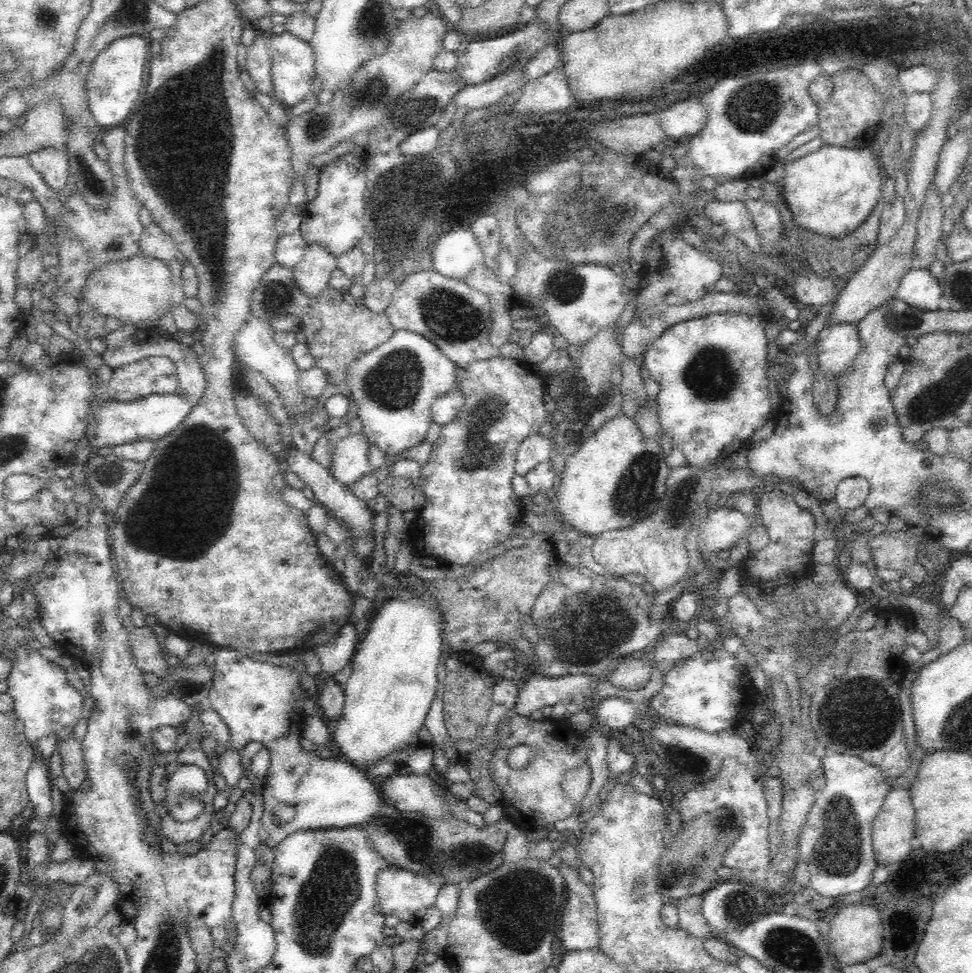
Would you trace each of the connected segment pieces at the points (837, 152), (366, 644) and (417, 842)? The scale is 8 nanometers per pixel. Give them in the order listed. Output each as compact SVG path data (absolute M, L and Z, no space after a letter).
M822 146L820 150L786 164L784 180L780 186L780 198L784 200L782 206L784 212L792 218L792 224L802 226L816 236L842 238L852 234L874 212L878 202L882 200L882 186L884 186L884 170L878 158L874 158L872 146L858 150L840 148L840 146Z
M420 594L414 600L394 598L384 608L380 608L372 624L368 626L368 634L364 636L352 658L352 674L346 686L340 686L330 678L324 682L318 696L320 710L324 712L322 718L326 722L336 722L332 728L334 742L354 768L360 766L362 770L368 770L368 766L384 760L388 754L402 752L406 746L410 746L416 734L420 736L430 704L436 698L436 668L444 644L446 640L440 628L440 612L430 606L426 594Z
M382 806L382 810L378 814L374 814L374 818L370 818L366 824L360 826L368 836L368 842L372 844L372 848L390 864L396 868L404 868L412 874L446 874L450 876L450 872L446 870L454 870L456 868L456 880L446 880L446 884L456 884L460 886L460 880L472 880L478 878L482 874L488 874L492 870L496 870L498 866L502 866L502 850L508 838L510 828L514 828L514 822L508 820L506 816L502 820L498 820L496 824L486 824L482 828L466 824L462 820L456 820L456 816L450 818L428 818L416 812L398 812L394 806Z

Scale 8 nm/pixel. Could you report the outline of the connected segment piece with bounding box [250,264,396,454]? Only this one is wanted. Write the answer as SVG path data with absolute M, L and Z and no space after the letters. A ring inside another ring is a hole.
M274 264L274 266L262 276L262 280L258 282L258 286L256 286L254 294L252 294L252 306L250 306L250 312L252 312L256 318L264 316L266 320L272 320L274 316L280 316L280 314L284 314L284 316L286 316L286 314L294 314L294 318L300 320L300 328L302 328L302 332L306 334L306 346L310 348L310 354L314 356L314 362L316 362L314 366L318 366L318 368L324 370L324 374L326 374L328 386L326 386L326 390L324 390L324 394L318 398L316 408L314 408L312 412L294 414L294 416L290 418L290 422L288 422L290 428L292 428L290 442L294 444L294 448L298 448L298 450L302 450L302 452L306 452L306 454L312 454L316 442L318 442L320 438L326 438L326 434L328 434L330 430L348 424L352 418L358 418L358 408L356 408L356 404L352 402L352 392L350 392L348 382L346 382L346 370L348 370L348 366L350 366L358 356L362 356L362 354L366 354L366 352L370 352L370 350L374 350L374 348L378 348L378 346L384 344L384 342L388 342L388 340L394 336L396 330L394 330L390 318L386 316L386 312L382 312L382 314L374 314L374 312L370 312L364 304L350 306L350 304L344 302L344 294L336 292L334 288L326 288L324 294L314 296L314 298L312 298L312 296L306 296L306 294L294 284L292 270L290 270L290 268L282 268L280 264ZM334 394L342 394L344 398L348 398L348 400L352 402L348 414L346 414L344 418L340 418L340 420L332 420L332 418L328 416L328 412L326 412L326 402L328 402L328 398L334 396Z

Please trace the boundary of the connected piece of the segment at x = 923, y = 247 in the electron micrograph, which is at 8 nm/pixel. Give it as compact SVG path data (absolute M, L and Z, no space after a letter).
M930 186L930 192L926 196L924 208L920 210L920 220L916 224L918 228L918 236L916 236L916 246L914 246L914 260L916 260L916 268L926 268L930 270L930 266L936 260L936 244L942 236L942 222L944 222L944 204L942 204L942 196L938 194L936 186Z

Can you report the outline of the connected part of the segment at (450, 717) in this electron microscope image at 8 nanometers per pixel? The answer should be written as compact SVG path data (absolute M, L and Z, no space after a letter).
M450 652L446 660L446 682L444 682L444 722L448 728L448 738L454 740L454 744L460 742L472 742L478 738L480 730L488 722L490 708L494 704L492 692L496 686L496 678L490 676L488 670L484 670L484 658L478 658L472 652Z

